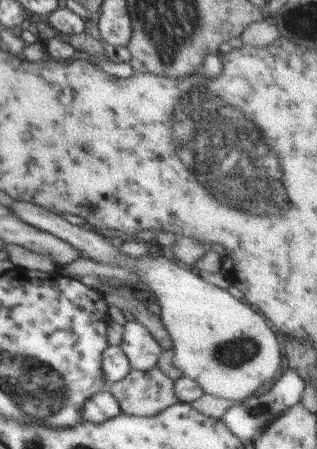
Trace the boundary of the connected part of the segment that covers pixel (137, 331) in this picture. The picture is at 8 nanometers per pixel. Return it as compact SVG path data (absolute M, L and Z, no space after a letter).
M127 321L123 329L119 347L126 354L132 371L146 372L156 367L162 348L150 330L138 321Z

